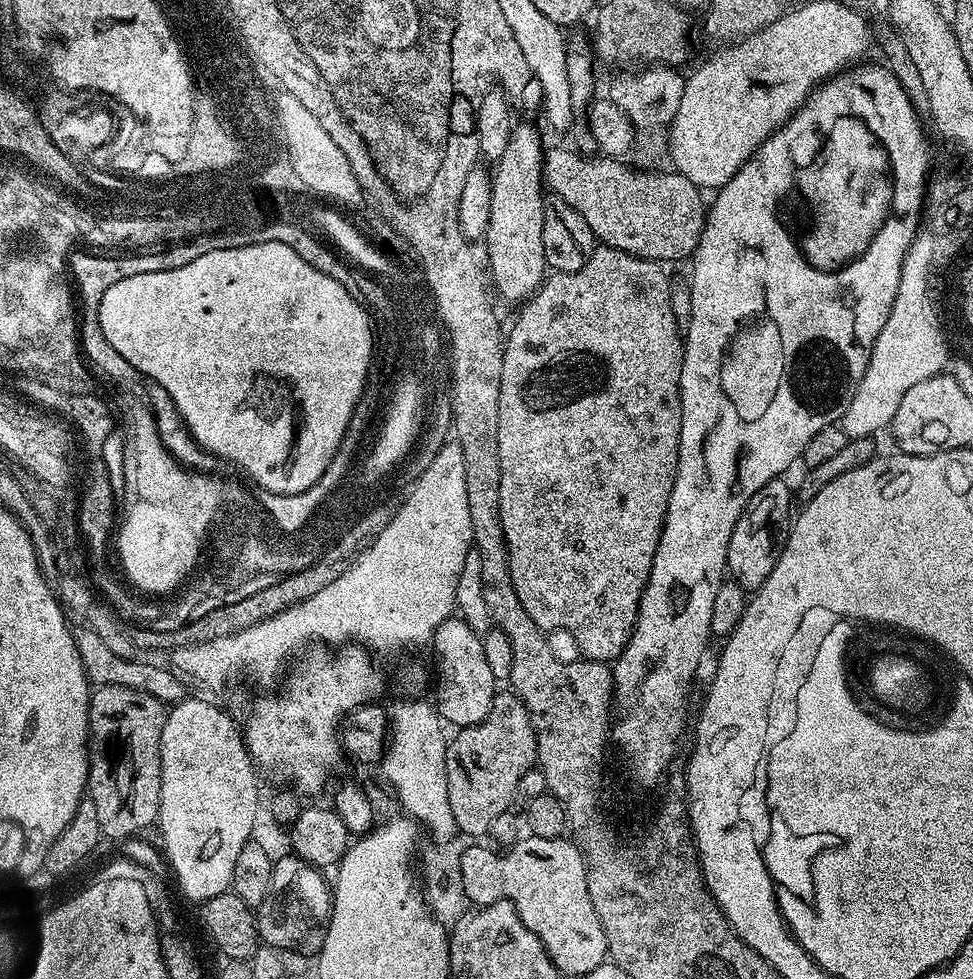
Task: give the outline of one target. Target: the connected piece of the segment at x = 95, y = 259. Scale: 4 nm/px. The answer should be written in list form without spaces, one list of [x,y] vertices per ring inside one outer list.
[[[196,240],[196,244],[184,244],[184,248],[176,248],[176,252],[164,252],[164,256],[144,256],[144,260],[131,260],[128,254],[91,256],[88,252],[71,253],[70,276],[78,293],[78,316],[82,321],[83,331],[85,328],[86,331],[92,332],[88,336],[89,344],[86,344],[82,354],[92,368],[93,366],[101,368],[114,383],[121,384],[121,389],[131,389],[131,384],[138,380],[138,373],[136,368],[130,366],[130,362],[126,362],[126,358],[122,358],[122,354],[118,354],[118,350],[114,350],[114,346],[110,346],[97,331],[100,323],[102,294],[106,294],[106,290],[110,290],[114,282],[122,282],[122,278],[130,278],[134,274],[154,274],[162,270],[178,270],[178,266],[187,266],[189,262],[194,262],[194,258],[202,258],[202,253],[194,252],[194,248],[200,248],[200,250],[204,248],[204,254],[210,254],[208,240]]]

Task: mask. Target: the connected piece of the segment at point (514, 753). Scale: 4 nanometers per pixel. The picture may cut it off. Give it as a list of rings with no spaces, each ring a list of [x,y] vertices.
[[[501,691],[492,699],[490,714],[482,722],[471,724],[469,728],[459,729],[456,737],[448,740],[446,750],[446,782],[450,790],[450,810],[454,814],[454,822],[461,833],[468,836],[484,836],[490,822],[498,818],[498,814],[509,811],[513,807],[518,778],[522,774],[533,771],[536,759],[536,735],[528,717],[526,706],[511,691]]]

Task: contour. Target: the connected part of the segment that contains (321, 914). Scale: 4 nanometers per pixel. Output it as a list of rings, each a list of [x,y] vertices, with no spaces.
[[[287,854],[272,865],[270,894],[255,909],[256,931],[267,947],[300,952],[305,958],[319,953],[326,942],[332,917],[333,889],[324,881],[325,873],[314,864],[307,864],[295,854]]]

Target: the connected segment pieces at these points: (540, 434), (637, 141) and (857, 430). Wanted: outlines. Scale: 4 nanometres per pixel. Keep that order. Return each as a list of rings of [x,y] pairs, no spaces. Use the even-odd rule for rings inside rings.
[[[597,247],[592,257],[582,266],[582,270],[577,272],[558,272],[549,275],[541,283],[540,287],[528,297],[524,308],[520,312],[520,317],[516,320],[516,325],[512,329],[507,329],[504,340],[504,357],[502,358],[502,378],[500,379],[500,393],[498,394],[498,458],[500,459],[500,469],[502,478],[498,486],[498,498],[500,499],[500,521],[504,537],[508,543],[508,565],[510,566],[510,578],[514,582],[514,594],[518,594],[518,602],[522,602],[522,607],[534,622],[545,630],[561,628],[570,630],[574,634],[574,642],[578,646],[581,657],[585,660],[598,660],[601,662],[615,661],[617,656],[622,654],[626,642],[636,625],[636,615],[640,599],[644,593],[646,582],[650,578],[650,566],[654,562],[654,554],[658,550],[660,535],[664,529],[664,515],[670,502],[670,494],[674,486],[674,478],[678,470],[678,454],[680,453],[680,431],[682,430],[682,406],[680,405],[680,375],[684,365],[684,336],[682,335],[682,324],[676,321],[676,312],[672,309],[672,292],[668,289],[668,276],[665,270],[655,260],[643,260],[637,256],[626,254],[617,248]]]
[[[653,63],[643,70],[645,72],[641,76],[614,77],[606,96],[614,106],[618,106],[618,110],[628,115],[634,133],[635,163],[641,169],[648,170],[659,165],[656,163],[659,162],[660,155],[665,155],[668,129],[674,122],[674,114],[678,114],[678,102],[682,102],[685,77],[679,76],[680,72],[675,67],[660,63]]]
[[[935,215],[928,234],[917,234],[907,251],[890,317],[875,340],[866,374],[863,375],[862,382],[859,383],[858,390],[840,423],[849,439],[870,438],[882,428],[887,429],[906,392],[940,366],[946,366],[944,342],[924,296],[924,280],[928,274],[928,240],[942,232],[948,232],[948,228],[944,228],[944,224],[936,224]]]

